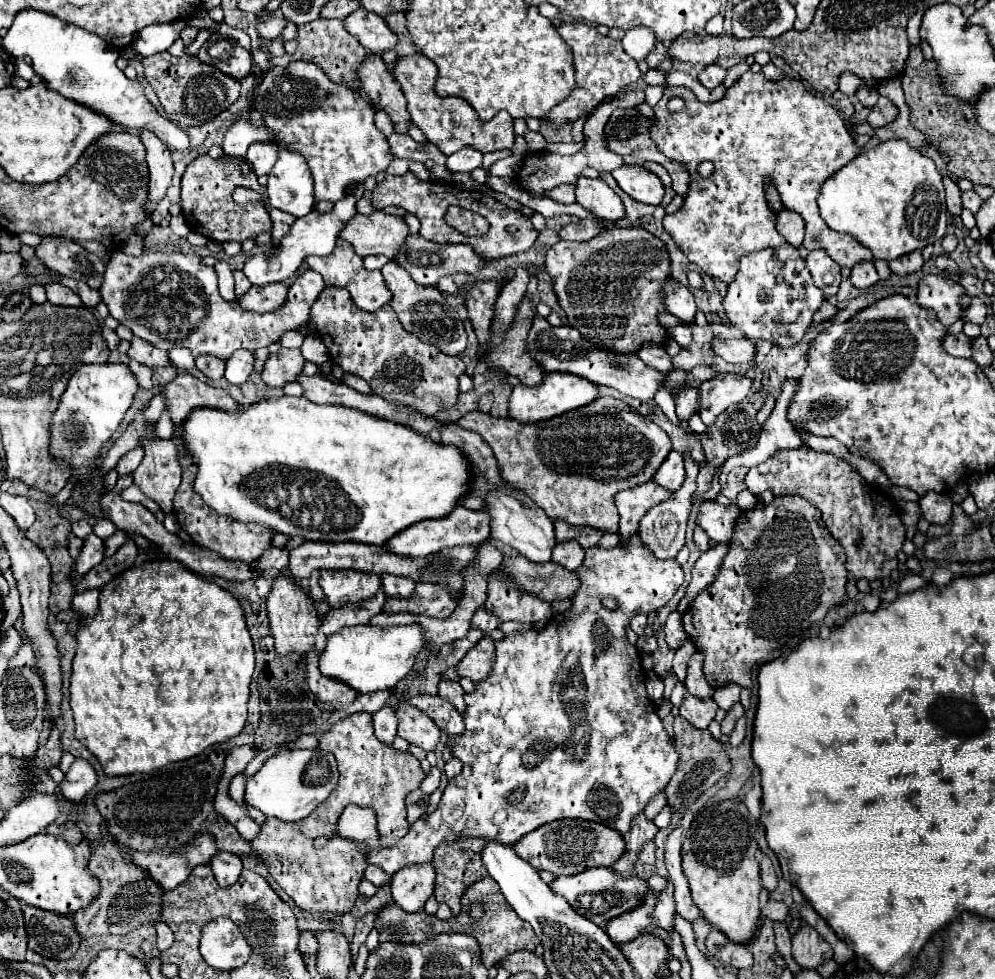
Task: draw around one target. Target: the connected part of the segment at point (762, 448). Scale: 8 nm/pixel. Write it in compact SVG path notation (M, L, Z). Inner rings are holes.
M786 380L782 384L782 392L776 400L776 406L774 406L770 418L764 424L758 444L754 448L750 448L748 452L728 458L726 466L724 466L726 472L730 472L736 466L752 468L752 466L764 462L768 456L772 456L780 448L798 448L800 446L800 434L790 426L790 422L786 418L790 398L794 398L794 394L798 392L798 382L800 380Z

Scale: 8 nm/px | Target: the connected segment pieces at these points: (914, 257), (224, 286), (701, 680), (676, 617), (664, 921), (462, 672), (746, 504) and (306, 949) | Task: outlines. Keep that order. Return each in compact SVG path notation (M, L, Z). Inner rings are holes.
M914 250L914 254L906 254L902 258L896 258L894 262L888 262L890 264L890 270L894 274L900 274L900 276L906 276L906 274L912 274L912 272L918 272L924 264L922 260L922 254L918 250Z
M216 262L216 272L218 272L218 284L220 284L220 294L226 300L234 300L234 278L232 278L232 268L226 262Z
M696 650L694 656L692 656L690 662L688 662L688 670L686 670L686 680L684 680L684 684L686 684L688 692L692 692L694 696L706 700L706 698L712 698L714 688L712 688L712 686L706 682L706 678L704 678L702 662L704 662L704 654L702 654L700 650Z
M678 610L670 612L664 624L664 634L666 634L666 642L670 648L680 648L688 640L688 634L682 628L682 614Z
M668 884L668 888L660 894L660 902L656 904L654 910L654 918L658 922L660 928L664 930L672 930L672 918L674 918L674 896L672 896L672 884Z
M486 636L474 648L470 648L468 654L458 662L456 674L460 678L466 676L472 682L480 682L488 676L492 660L494 660L494 640Z
M742 490L742 492L738 494L736 504L740 506L740 510L752 510L752 508L756 506L756 496L754 496L754 494L750 494L748 490Z
M302 930L300 932L300 942L298 942L298 950L304 958L316 958L318 954L318 938L316 938L316 932L312 930Z

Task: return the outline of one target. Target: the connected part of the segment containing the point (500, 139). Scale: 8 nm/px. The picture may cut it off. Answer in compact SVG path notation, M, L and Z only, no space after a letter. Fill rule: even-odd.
M416 52L412 56L400 58L396 62L396 66L392 68L392 72L408 100L408 110L410 110L412 122L424 132L424 136L430 142L434 142L440 148L440 152L452 154L468 144L482 152L494 152L494 150L514 146L514 126L512 126L514 120L510 118L510 114L500 112L492 120L484 122L478 118L478 114L474 114L474 108L470 108L470 106L466 106L466 102L462 102L462 98L442 98L442 96L434 94L434 82L438 78L438 68L424 54Z

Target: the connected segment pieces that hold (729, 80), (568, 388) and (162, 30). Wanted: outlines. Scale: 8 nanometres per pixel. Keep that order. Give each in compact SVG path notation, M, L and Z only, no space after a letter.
M740 62L740 64L736 64L736 66L732 66L730 70L728 70L728 74L726 74L726 78L724 78L724 86L726 88L730 88L744 72L748 72L750 70L750 66L746 64L746 62Z
M548 372L544 374L542 384L538 386L514 386L508 402L508 418L522 422L522 424L534 424L558 414L564 414L566 410L574 410L580 406L586 406L598 398L598 390L592 382L574 376L574 374L562 374L562 372Z
M184 20L164 24L152 24L136 34L132 46L134 46L134 50L136 50L138 54L142 54L144 58L146 58L146 56L152 56L152 54L156 54L156 52L164 52L178 40L180 32L182 32L186 26L188 26L188 24L186 24Z

